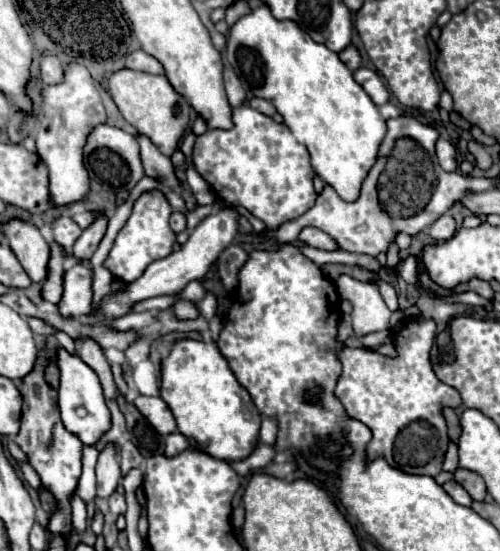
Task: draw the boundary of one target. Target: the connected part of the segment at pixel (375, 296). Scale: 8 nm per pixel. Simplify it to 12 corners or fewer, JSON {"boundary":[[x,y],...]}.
{"boundary":[[337,280],[353,306],[357,336],[389,330],[391,310],[375,286]]}

